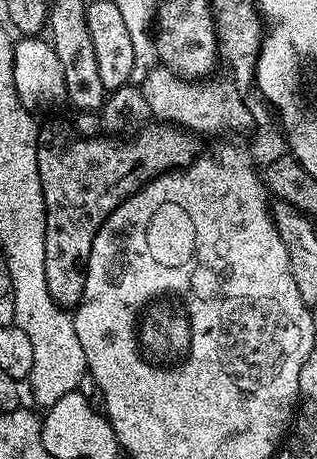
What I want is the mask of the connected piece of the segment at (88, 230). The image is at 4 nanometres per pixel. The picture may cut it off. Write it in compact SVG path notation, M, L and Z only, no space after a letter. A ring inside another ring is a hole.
M54 118L45 119L48 121L39 125L36 134L38 178L42 182L42 198L46 210L46 284L53 302L61 309L72 310L84 297L90 250L108 215L149 180L193 164L202 152L201 137L194 131L163 122L149 122L127 138L113 138L108 134L81 136L71 123L63 124L60 120L50 119Z

